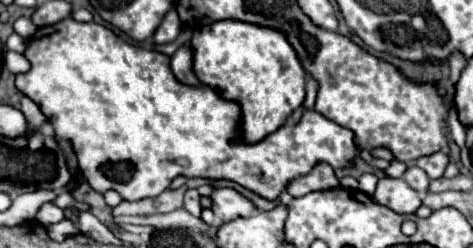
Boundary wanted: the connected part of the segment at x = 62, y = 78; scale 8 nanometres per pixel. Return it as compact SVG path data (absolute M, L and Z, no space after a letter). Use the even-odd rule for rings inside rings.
M68 17L60 23L40 27L30 37L24 57L30 61L30 71L16 75L18 91L22 91L40 107L58 141L72 143L82 177L90 183L90 187L100 193L114 189L126 201L156 197L178 175L227 179L272 201L284 193L292 179L306 175L318 161L326 161L338 169L348 167L350 159L358 153L358 147L354 145L354 133L326 119L318 111L304 111L300 123L286 123L260 143L234 143L240 125L240 107L236 103L222 99L210 87L184 87L182 83L176 83L176 79L172 79L172 71L168 71L170 57L158 51L134 47L120 39L112 29L94 21L78 23ZM110 159L128 159L134 163L136 171L128 183L110 181L100 171L100 165Z

